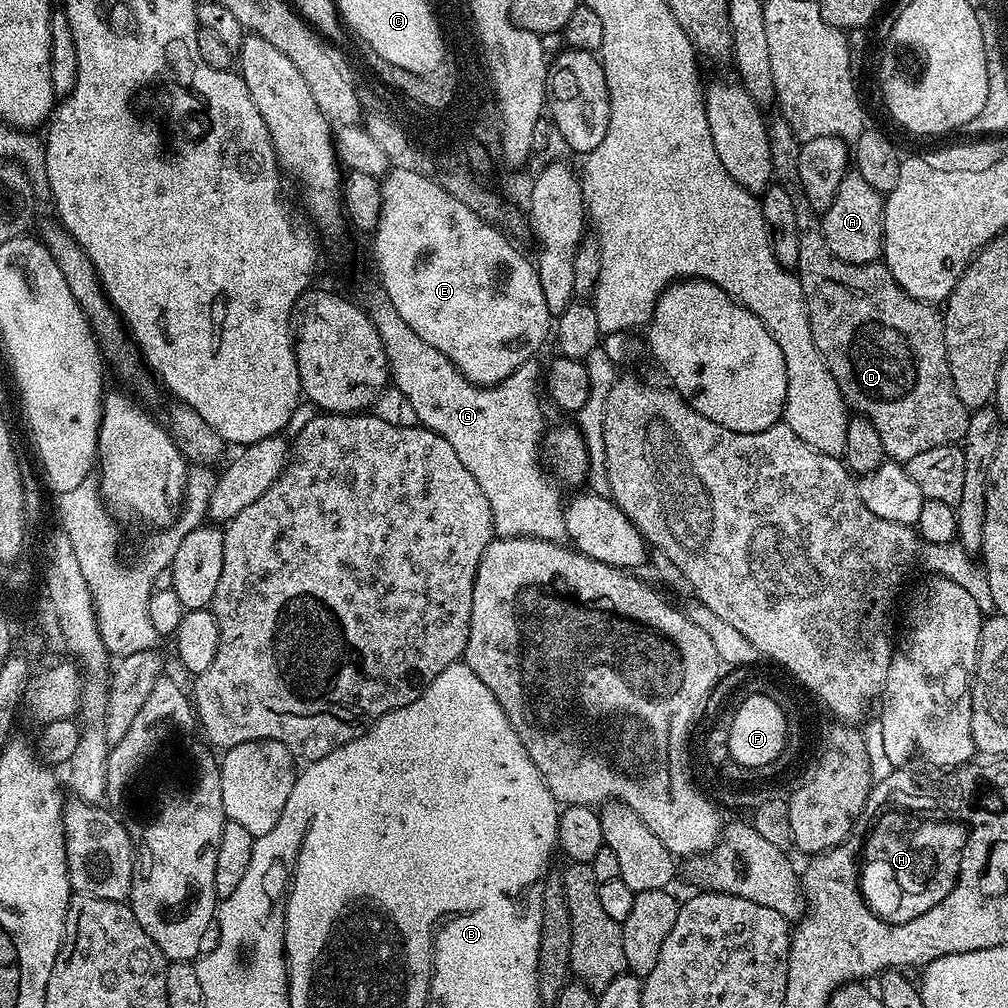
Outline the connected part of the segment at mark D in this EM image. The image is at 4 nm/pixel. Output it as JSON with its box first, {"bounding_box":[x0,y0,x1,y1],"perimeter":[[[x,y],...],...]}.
{"bounding_box":[767,114,970,462],"perimeter":[[[776,114],[773,120],[771,117],[767,125],[772,175],[775,183],[790,194],[790,202],[794,202],[794,222],[800,235],[798,262],[794,271],[800,278],[814,346],[818,346],[830,374],[838,382],[845,405],[855,415],[866,417],[870,426],[878,430],[885,453],[893,461],[906,462],[914,458],[914,454],[922,454],[922,450],[934,450],[934,446],[960,444],[966,434],[970,410],[962,398],[958,398],[952,385],[944,345],[944,318],[937,305],[910,298],[910,294],[894,282],[883,262],[847,264],[828,249],[822,231],[821,213],[810,206],[802,190],[802,178],[798,178],[798,154],[802,141],[794,134],[783,114]]]}

